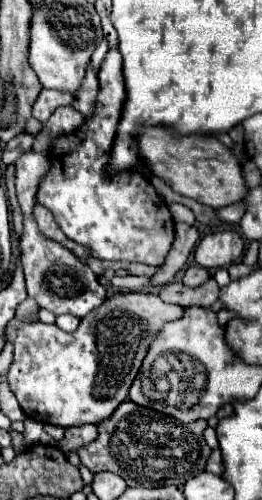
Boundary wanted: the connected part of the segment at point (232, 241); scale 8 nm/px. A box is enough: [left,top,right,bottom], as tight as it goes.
[194,230,244,268]

